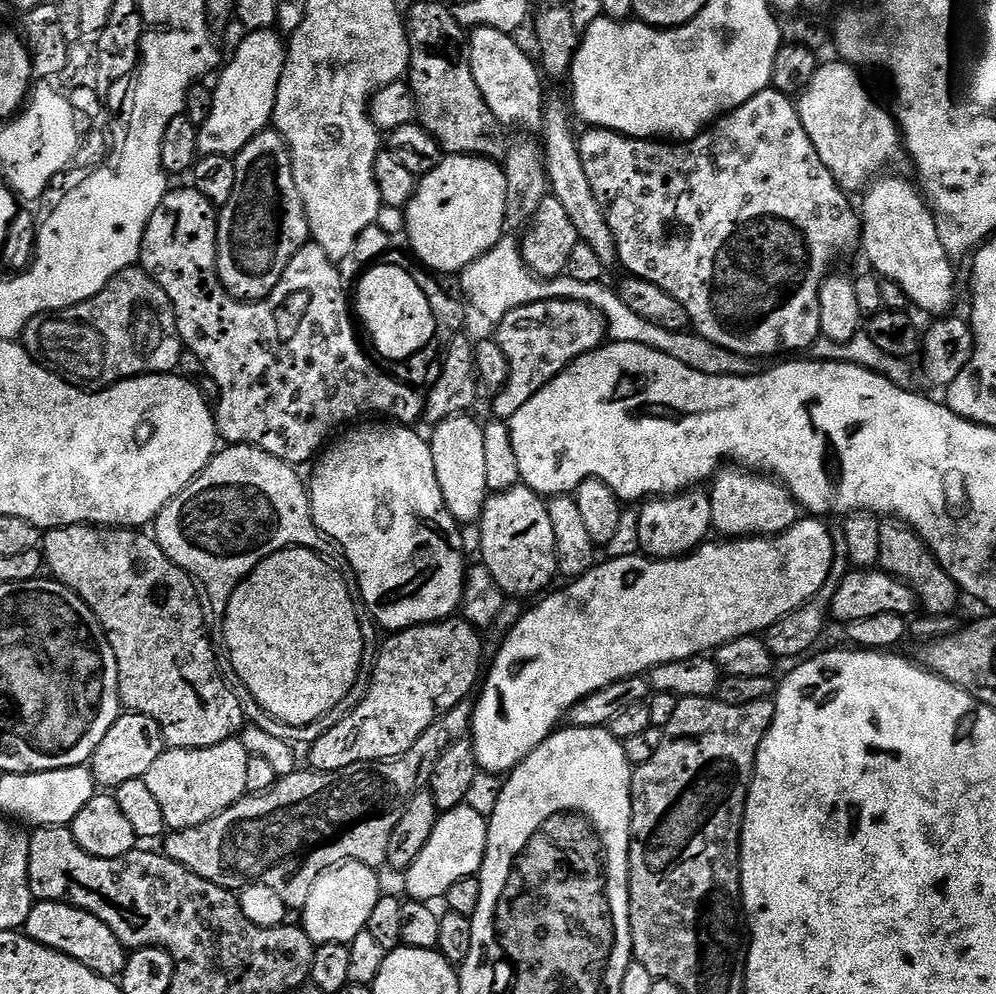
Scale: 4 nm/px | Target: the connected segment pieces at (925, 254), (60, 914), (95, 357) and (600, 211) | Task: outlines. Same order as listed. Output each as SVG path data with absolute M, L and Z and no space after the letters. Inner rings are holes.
M887 176L880 178L885 180L877 179L863 193L862 249L876 276L898 282L898 286L906 290L909 301L929 312L932 318L943 317L953 311L952 299L956 292L952 287L956 284L956 276L952 273L953 257L942 246L941 225L936 225L937 217L919 191L916 193L896 176Z
M53 900L33 903L22 931L34 942L74 958L79 964L86 966L91 972L97 972L100 976L119 978L128 961L129 953L124 944L118 942L114 930L110 930L110 926L102 922L102 918L94 918L94 914L76 908L72 904Z
M139 266L122 270L93 300L65 308L63 312L34 317L24 328L22 343L33 360L39 360L45 368L63 374L68 383L85 390L99 390L134 376L175 373L182 351L176 312L166 290Z
M549 99L544 105L544 120L542 127L542 151L544 154L544 169L548 171L548 187L551 195L562 202L570 222L574 222L574 230L580 232L583 243L598 254L598 258L606 266L617 263L616 243L614 234L608 225L608 215L598 202L590 182L586 179L586 170L582 170L582 158L580 157L580 146L577 133L572 133L572 120L569 109L560 100ZM568 112L569 116L568 117ZM572 119L572 120L571 120Z

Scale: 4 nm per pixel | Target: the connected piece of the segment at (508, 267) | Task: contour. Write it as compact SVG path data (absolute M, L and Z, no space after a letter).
M501 238L485 256L479 256L477 260L459 273L459 291L463 299L470 305L471 311L480 316L485 316L491 322L498 322L506 318L506 314L515 308L521 308L534 302L543 300L577 300L583 304L589 304L594 310L598 310L604 316L604 323L608 326L607 339L621 344L641 344L647 348L658 350L670 358L678 358L690 370L698 370L702 374L714 374L715 376L750 376L757 371L758 365L755 359L726 350L722 346L716 346L714 342L706 342L706 338L697 336L691 330L675 332L666 330L662 326L654 326L654 322L646 322L622 298L616 293L615 287L604 282L577 282L566 274L545 278L537 276L530 271L524 260L520 257L519 243L514 239Z

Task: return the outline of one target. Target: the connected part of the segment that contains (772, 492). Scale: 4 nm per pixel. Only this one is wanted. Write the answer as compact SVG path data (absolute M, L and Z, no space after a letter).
M743 466L721 467L710 481L708 497L713 529L724 538L778 536L795 526L802 516L787 484Z

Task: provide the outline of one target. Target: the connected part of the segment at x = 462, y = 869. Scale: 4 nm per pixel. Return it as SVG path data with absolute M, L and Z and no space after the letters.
M461 806L443 813L434 826L434 834L430 834L430 842L422 846L422 854L414 858L414 862L406 869L408 876L404 884L408 887L407 895L413 900L425 902L439 901L461 878L475 876L484 865L484 855L488 845L488 820L478 810L470 810Z

